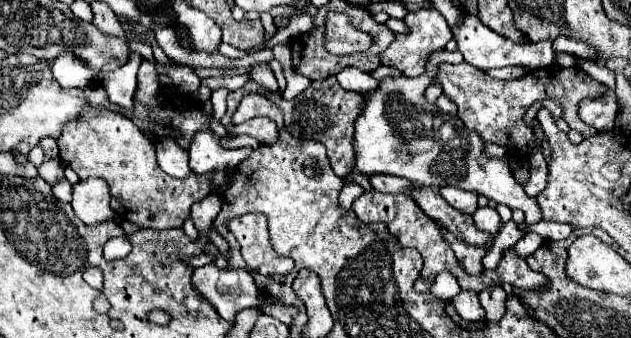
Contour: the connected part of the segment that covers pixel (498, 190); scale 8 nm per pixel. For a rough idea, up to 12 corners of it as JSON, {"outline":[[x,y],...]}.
{"outline":[[434,69],[380,81],[356,173],[454,185],[542,219],[484,139],[424,99]]}

